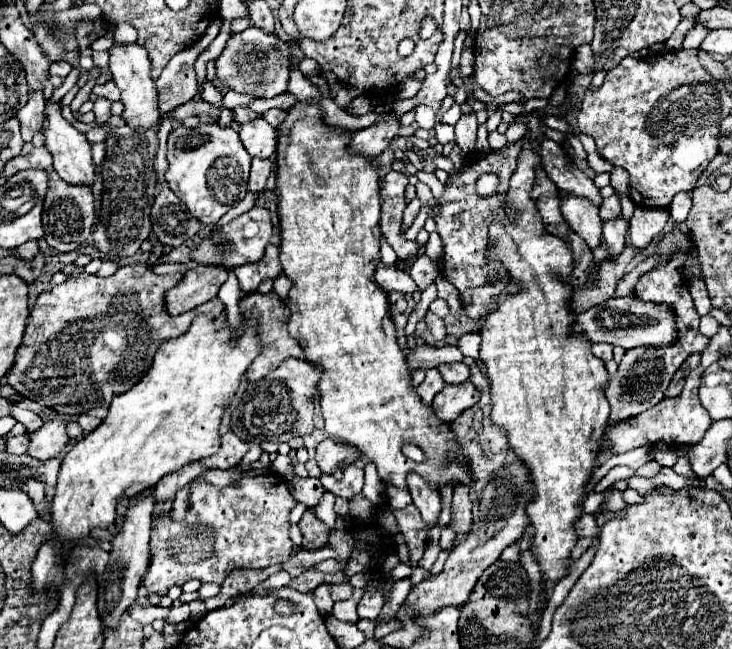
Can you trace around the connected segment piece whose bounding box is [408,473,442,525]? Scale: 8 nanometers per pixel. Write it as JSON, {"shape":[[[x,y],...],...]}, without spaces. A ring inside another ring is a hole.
{"shape":[[[410,473],[408,475],[408,491],[412,495],[412,503],[418,507],[422,519],[426,525],[436,523],[440,515],[440,493],[432,489],[420,475]]]}

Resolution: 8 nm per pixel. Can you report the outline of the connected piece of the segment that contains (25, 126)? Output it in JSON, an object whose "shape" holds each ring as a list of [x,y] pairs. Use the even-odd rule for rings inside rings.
{"shape":[[[34,91],[28,99],[28,103],[18,111],[18,119],[20,119],[20,127],[22,127],[22,139],[24,141],[32,141],[32,135],[42,127],[44,123],[44,107],[46,107],[46,99],[42,95],[42,91]]]}

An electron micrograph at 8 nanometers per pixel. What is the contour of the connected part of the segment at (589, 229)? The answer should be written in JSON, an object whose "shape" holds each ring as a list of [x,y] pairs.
{"shape":[[[562,195],[562,215],[570,229],[578,233],[590,249],[596,249],[600,245],[604,221],[600,219],[598,207],[594,203],[574,195]]]}

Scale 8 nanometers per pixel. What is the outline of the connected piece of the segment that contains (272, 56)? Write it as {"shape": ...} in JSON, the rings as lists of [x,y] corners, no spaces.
{"shape":[[[252,25],[246,31],[230,35],[222,55],[216,59],[216,77],[218,77],[218,83],[224,89],[230,89],[230,91],[236,91],[236,93],[254,95],[254,97],[262,97],[262,99],[270,99],[270,97],[276,97],[276,95],[280,95],[280,93],[284,93],[288,89],[290,67],[294,65],[292,59],[294,57],[292,57],[292,45],[290,43],[282,41],[276,33],[266,33],[264,29]]]}

